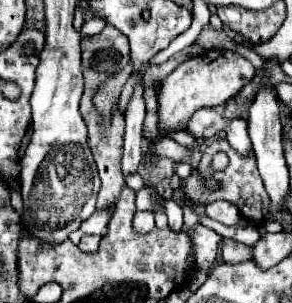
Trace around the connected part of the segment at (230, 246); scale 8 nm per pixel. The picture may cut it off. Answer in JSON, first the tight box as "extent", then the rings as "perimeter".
{"extent":[221,240,251,264],"perimeter":[[[223,240],[221,256],[223,256],[223,262],[229,262],[229,264],[251,260],[251,248],[235,240]]]}

